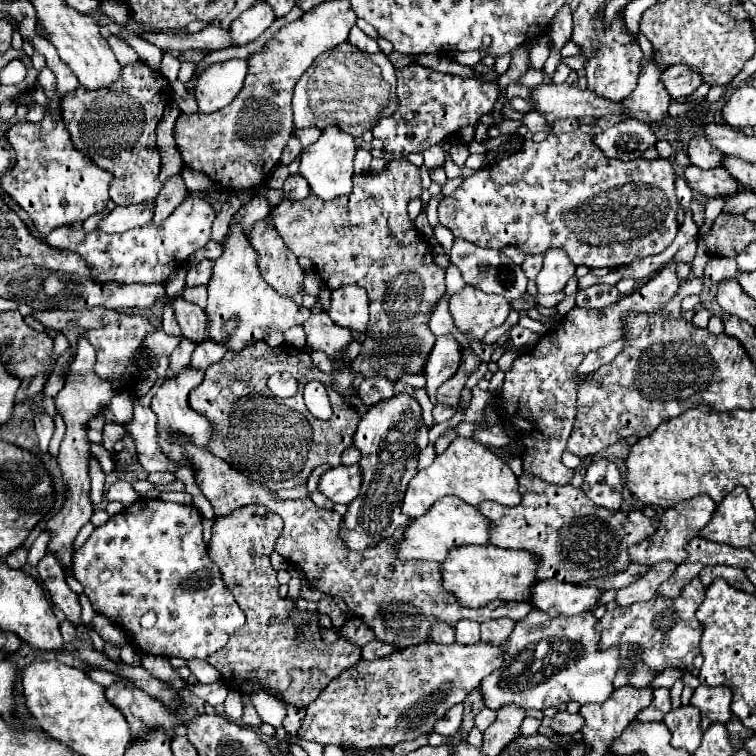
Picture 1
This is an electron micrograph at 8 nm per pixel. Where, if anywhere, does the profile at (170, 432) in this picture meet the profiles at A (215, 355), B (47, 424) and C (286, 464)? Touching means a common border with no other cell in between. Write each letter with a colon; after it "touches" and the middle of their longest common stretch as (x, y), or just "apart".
A: touches (196, 368)
B: apart
C: touches (199, 412)

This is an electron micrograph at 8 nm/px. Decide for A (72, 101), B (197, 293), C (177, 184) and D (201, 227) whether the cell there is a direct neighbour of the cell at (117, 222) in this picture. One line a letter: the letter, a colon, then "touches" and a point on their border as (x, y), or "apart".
A: touches (135, 203)
B: apart
C: touches (154, 210)
D: touches (124, 230)

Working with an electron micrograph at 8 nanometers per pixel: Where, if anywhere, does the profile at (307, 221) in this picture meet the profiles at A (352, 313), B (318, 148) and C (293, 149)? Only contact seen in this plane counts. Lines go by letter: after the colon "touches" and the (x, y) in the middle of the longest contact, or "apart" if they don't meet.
A: touches (367, 298)
B: touches (336, 196)
C: apart

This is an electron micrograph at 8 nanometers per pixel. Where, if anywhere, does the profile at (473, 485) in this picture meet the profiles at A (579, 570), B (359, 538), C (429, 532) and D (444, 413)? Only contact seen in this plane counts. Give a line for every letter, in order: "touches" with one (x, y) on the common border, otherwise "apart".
A: touches (504, 504)
B: touches (403, 497)
C: touches (440, 498)
D: apart

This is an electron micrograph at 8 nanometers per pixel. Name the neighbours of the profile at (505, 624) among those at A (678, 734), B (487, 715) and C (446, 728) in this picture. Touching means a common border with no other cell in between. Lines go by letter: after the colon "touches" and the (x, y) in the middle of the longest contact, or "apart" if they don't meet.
A: apart
B: apart
C: apart

